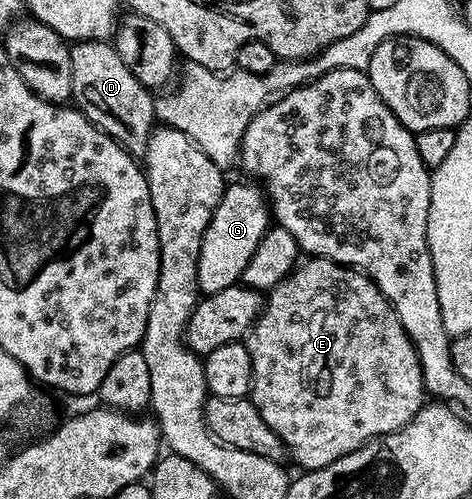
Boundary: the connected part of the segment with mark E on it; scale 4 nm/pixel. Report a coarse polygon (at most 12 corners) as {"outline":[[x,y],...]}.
{"outline":[[303,259],[248,333],[302,470],[412,422],[414,343],[363,272]]}

